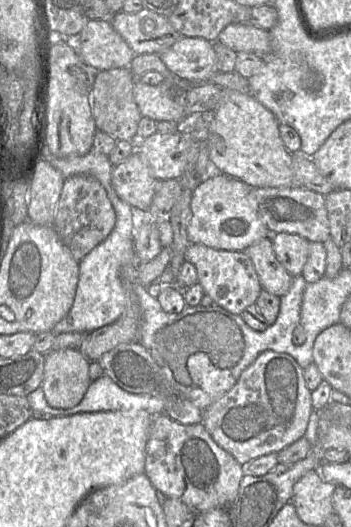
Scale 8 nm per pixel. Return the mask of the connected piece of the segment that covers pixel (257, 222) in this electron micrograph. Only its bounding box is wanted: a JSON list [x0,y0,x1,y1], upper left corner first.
[190,170,271,251]

